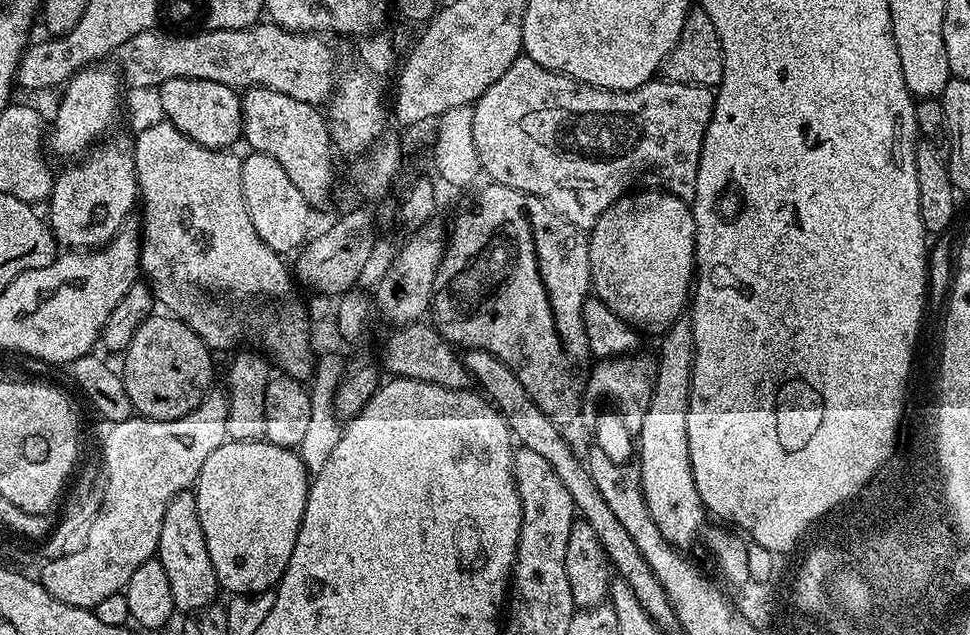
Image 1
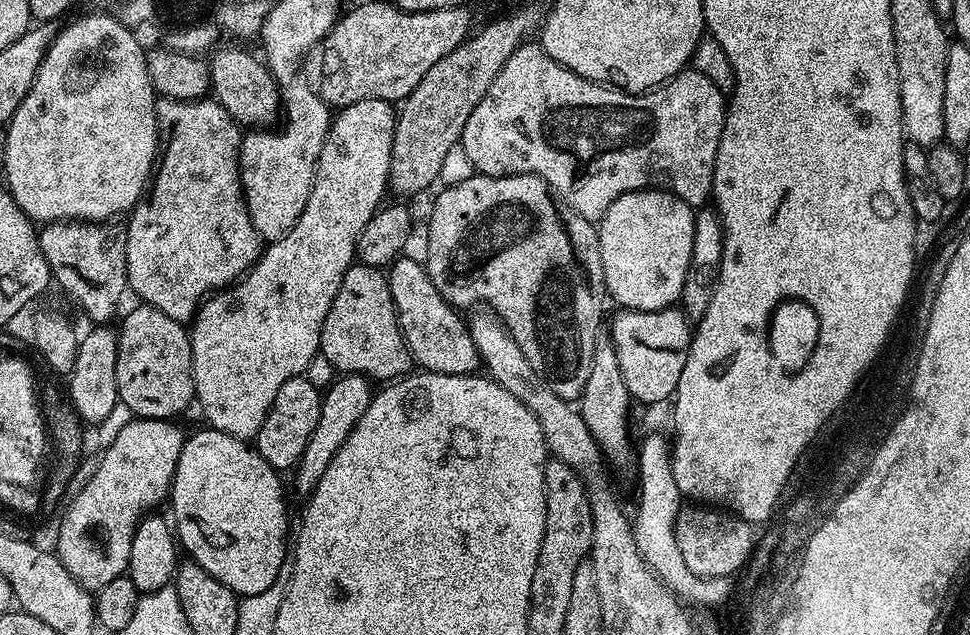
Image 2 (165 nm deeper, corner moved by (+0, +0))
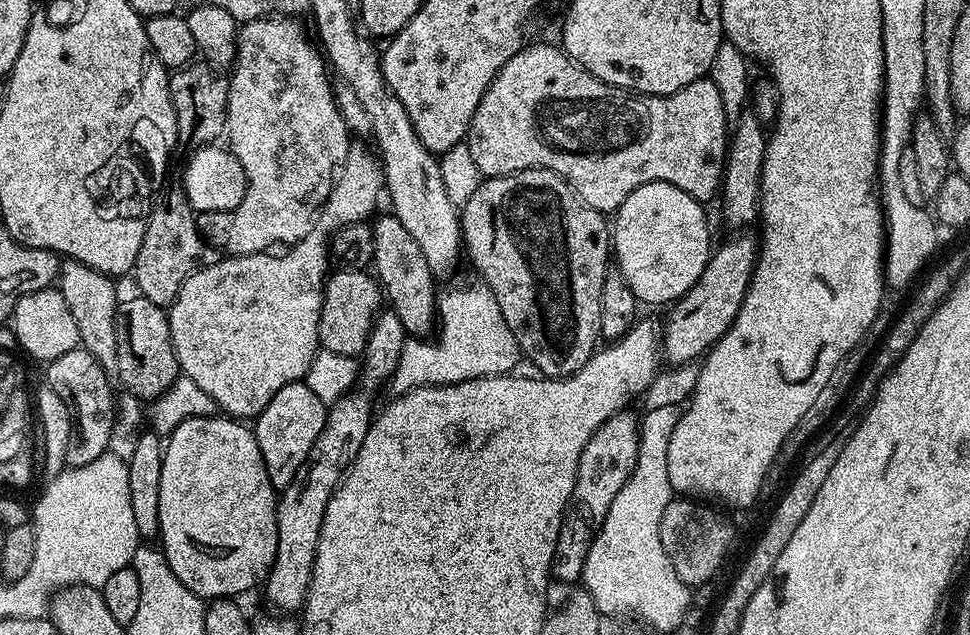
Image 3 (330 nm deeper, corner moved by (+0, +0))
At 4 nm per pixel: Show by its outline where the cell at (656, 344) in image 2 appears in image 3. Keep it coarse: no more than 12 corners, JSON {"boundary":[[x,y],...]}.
{"boundary":[[733,235],[667,309],[662,356],[699,361],[734,322],[757,241]]}

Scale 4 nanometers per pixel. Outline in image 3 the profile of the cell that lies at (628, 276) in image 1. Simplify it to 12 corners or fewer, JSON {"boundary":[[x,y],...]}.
{"boundary":[[646,182],[616,209],[614,264],[671,305],[710,255],[701,201]]}

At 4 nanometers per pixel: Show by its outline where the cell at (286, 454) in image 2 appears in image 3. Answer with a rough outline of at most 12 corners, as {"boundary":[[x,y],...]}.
{"boundary":[[306,382],[282,386],[254,431],[273,488],[294,482],[328,408]]}

